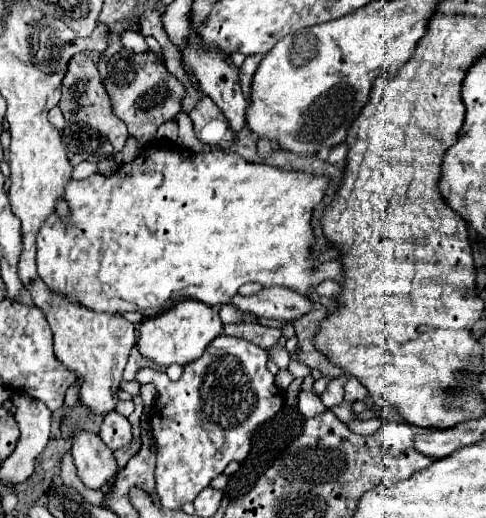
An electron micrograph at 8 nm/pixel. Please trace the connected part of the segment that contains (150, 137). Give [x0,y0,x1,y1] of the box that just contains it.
[105,49,185,145]

